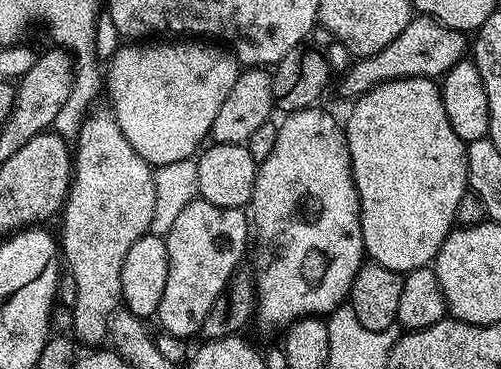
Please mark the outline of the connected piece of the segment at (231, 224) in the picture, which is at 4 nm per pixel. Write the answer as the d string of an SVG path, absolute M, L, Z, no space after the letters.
M198 196L180 212L165 236L168 284L164 284L164 296L156 315L156 322L166 329L163 331L169 337L190 340L193 334L201 331L208 312L212 312L228 280L243 261L242 253L249 238L251 241L252 226L245 209L220 208Z

